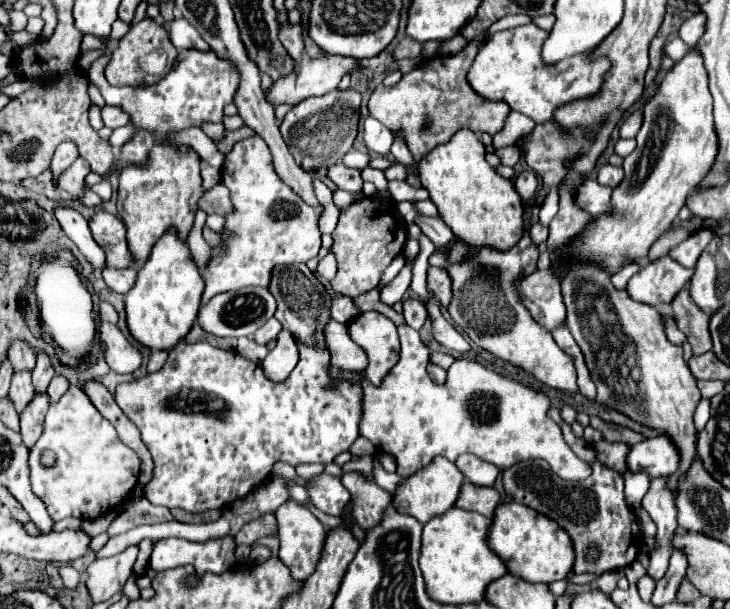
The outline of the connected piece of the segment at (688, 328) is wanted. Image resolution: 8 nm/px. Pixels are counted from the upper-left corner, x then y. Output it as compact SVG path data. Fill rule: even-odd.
M689 290L679 292L673 300L673 316L677 320L679 330L687 336L693 354L703 354L711 350L711 336L709 336L709 316L701 312L691 300Z

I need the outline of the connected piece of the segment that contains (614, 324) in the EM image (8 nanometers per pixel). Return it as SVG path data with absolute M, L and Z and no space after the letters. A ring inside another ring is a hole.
M575 262L563 268L561 272L561 292L563 292L563 302L567 306L567 326L577 340L579 348L585 354L587 368L593 376L593 382L597 384L597 400L601 404L607 404L635 422L641 422L645 426L657 428L661 434L667 434L669 438L675 440L679 454L681 454L681 464L679 470L669 476L669 488L675 492L677 486L677 476L689 468L695 456L695 426L693 426L693 412L701 400L697 380L691 376L687 362L683 360L683 348L675 346L667 340L665 330L663 330L663 318L657 312L657 308L633 300L627 290L617 290L611 284L611 276L603 270L597 268L595 264L583 264Z

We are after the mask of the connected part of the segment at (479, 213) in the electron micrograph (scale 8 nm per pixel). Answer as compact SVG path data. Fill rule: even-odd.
M469 128L457 130L449 142L439 144L423 156L419 160L419 178L435 202L441 220L445 220L455 236L471 246L489 244L491 248L513 248L517 238L521 238L521 198L513 182L499 176L497 170L487 164L485 146Z

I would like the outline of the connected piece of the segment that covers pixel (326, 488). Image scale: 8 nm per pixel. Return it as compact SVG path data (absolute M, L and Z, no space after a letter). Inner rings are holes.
M319 474L313 480L313 486L309 488L309 496L313 504L331 516L343 516L347 504L349 504L349 492L341 484L339 478L329 476L329 474Z

